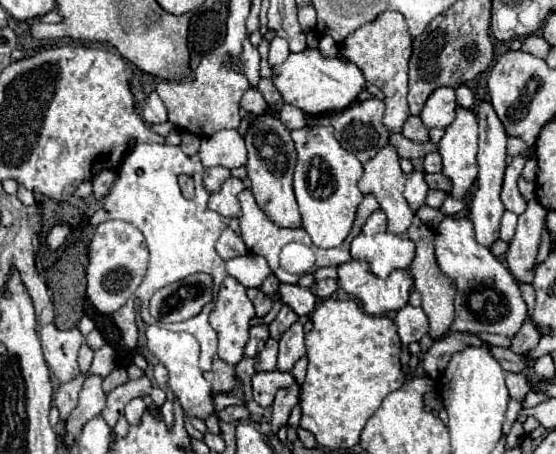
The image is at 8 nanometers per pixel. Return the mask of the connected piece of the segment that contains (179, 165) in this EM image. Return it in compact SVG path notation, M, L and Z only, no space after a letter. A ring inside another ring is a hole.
M140 143L124 159L122 169L110 193L106 195L104 207L82 223L98 225L108 219L120 219L138 227L146 237L150 249L150 265L142 285L136 289L136 297L140 299L140 315L148 325L154 323L152 315L148 313L148 301L158 289L194 273L208 273L214 282L213 293L217 294L222 279L228 275L224 269L224 261L218 257L214 249L214 243L218 241L226 223L218 213L206 207L210 195L202 187L202 173L204 167L198 154L184 155L179 146ZM180 175L190 175L194 179L196 195L190 201L184 199L180 193L178 187Z

